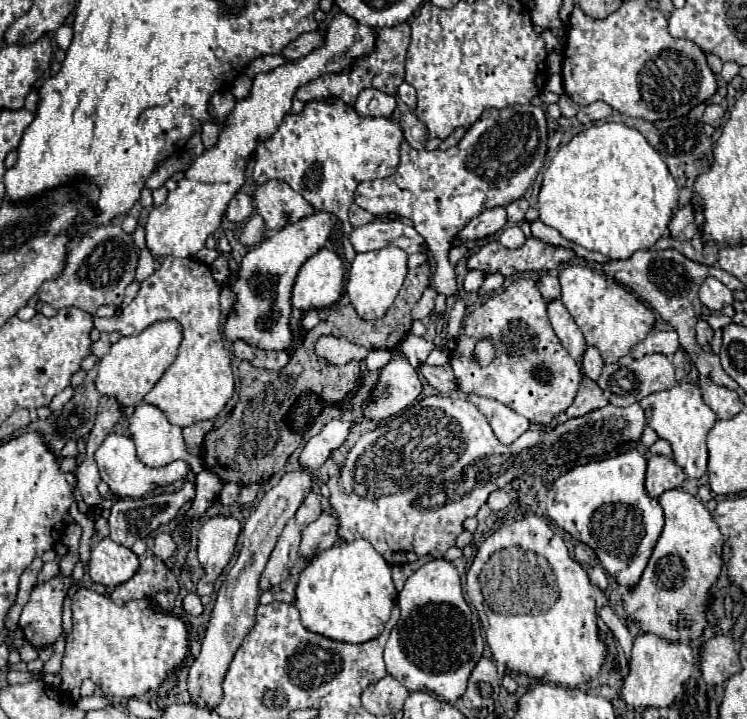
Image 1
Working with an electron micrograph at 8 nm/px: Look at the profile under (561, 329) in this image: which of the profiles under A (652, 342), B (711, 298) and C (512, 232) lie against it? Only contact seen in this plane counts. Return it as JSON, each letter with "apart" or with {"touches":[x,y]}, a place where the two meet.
{"A":"apart","B":"apart","C":"apart"}

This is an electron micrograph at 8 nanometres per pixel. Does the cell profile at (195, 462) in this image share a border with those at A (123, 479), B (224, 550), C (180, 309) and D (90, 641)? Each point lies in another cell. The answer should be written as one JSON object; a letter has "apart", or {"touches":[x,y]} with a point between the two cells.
{"A":{"touches":[157,466]},"B":"apart","C":{"touches":[164,413]},"D":"apart"}

